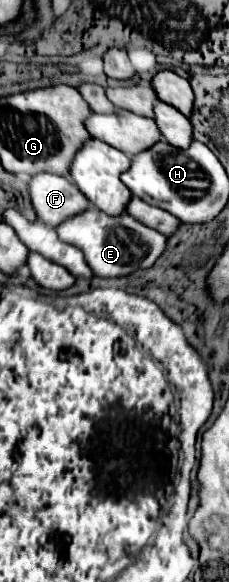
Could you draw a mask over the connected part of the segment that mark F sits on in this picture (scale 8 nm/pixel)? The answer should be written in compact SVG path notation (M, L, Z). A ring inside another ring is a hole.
M54 174L34 176L30 182L30 198L38 218L52 228L86 212L90 204L74 182Z

